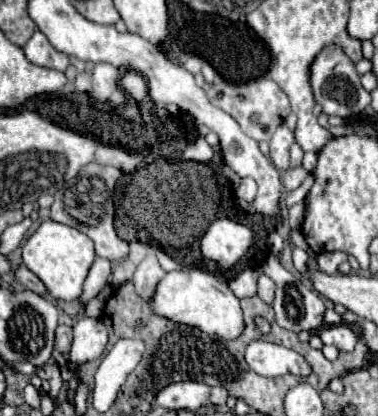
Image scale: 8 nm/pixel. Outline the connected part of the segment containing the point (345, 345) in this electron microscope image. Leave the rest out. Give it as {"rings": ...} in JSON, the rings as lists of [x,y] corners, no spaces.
{"rings":[[[341,324],[341,326],[327,326],[327,328],[323,328],[319,332],[319,336],[321,336],[323,344],[333,344],[341,352],[351,352],[351,348],[355,348],[355,344],[357,344],[357,336],[345,324]]]}

